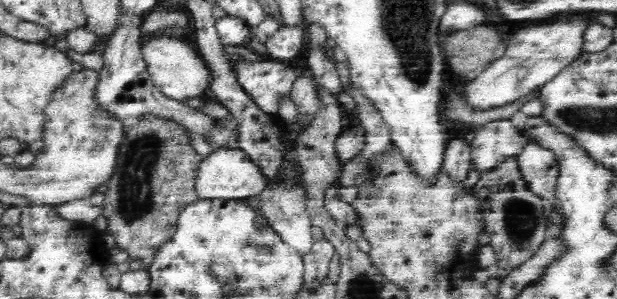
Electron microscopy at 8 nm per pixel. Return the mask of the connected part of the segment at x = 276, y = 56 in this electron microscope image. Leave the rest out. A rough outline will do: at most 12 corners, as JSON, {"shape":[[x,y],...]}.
{"shape":[[284,25],[264,43],[264,59],[283,63],[298,57],[305,27]]}

